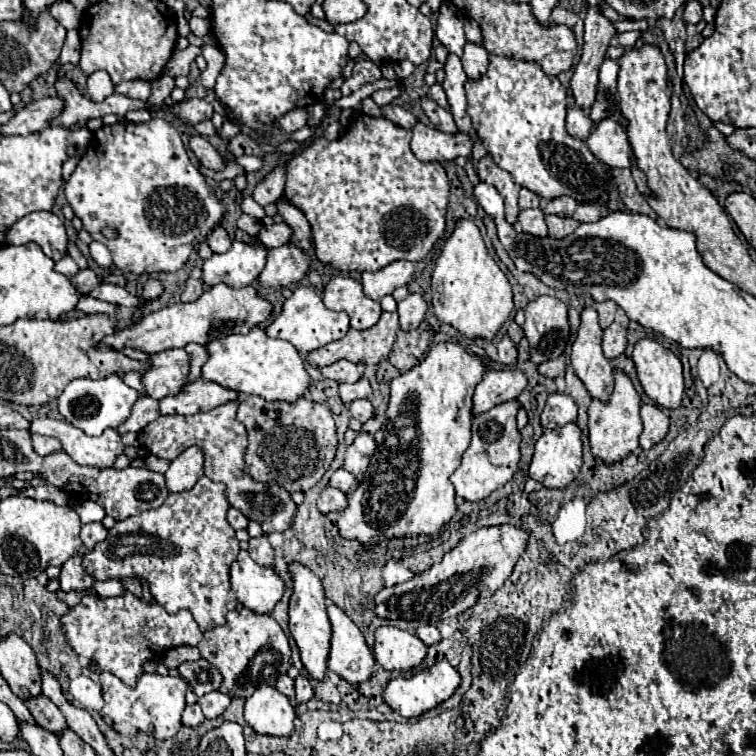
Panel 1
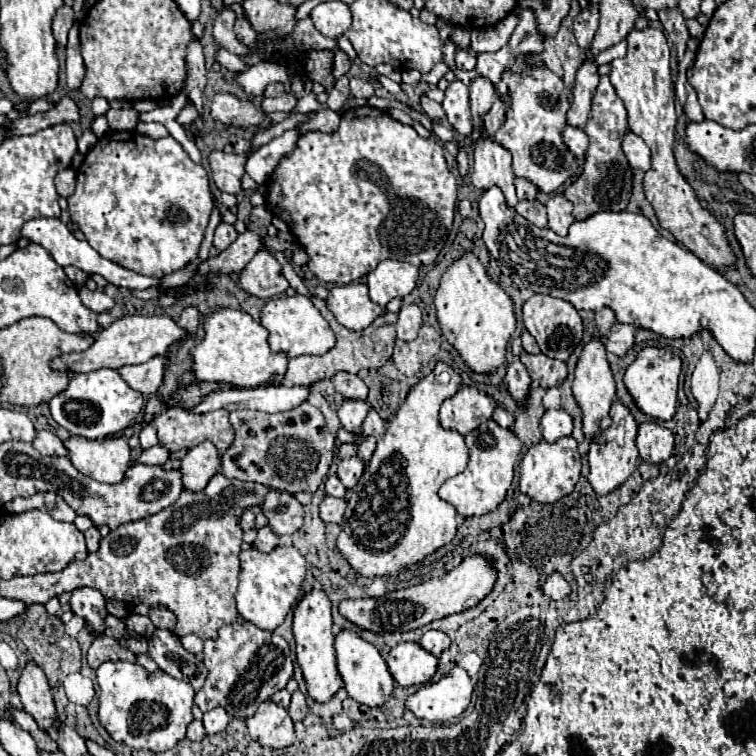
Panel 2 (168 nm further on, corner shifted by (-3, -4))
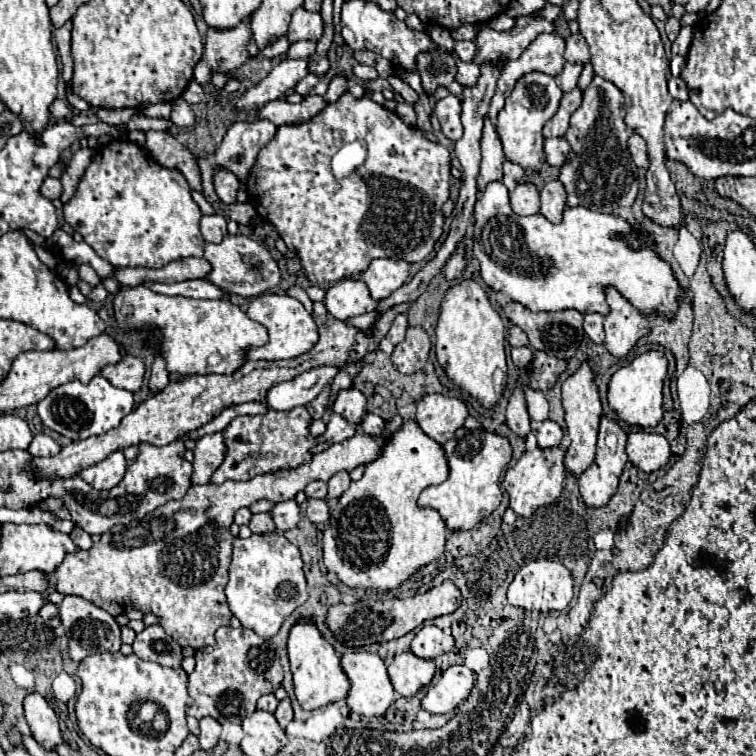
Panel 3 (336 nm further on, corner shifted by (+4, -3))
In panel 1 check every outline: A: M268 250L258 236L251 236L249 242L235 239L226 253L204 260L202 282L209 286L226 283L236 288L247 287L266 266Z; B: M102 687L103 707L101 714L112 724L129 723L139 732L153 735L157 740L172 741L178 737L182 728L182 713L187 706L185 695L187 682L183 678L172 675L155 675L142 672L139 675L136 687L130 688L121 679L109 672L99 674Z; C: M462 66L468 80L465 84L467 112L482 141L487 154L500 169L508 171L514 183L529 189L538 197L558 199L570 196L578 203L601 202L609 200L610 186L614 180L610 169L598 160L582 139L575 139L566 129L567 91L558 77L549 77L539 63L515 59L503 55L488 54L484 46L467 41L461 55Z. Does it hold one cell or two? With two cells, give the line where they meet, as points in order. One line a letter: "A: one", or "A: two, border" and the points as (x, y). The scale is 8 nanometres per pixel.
A: one
B: one
C: two, border (489, 54), (485, 72), (480, 76), (468, 79)

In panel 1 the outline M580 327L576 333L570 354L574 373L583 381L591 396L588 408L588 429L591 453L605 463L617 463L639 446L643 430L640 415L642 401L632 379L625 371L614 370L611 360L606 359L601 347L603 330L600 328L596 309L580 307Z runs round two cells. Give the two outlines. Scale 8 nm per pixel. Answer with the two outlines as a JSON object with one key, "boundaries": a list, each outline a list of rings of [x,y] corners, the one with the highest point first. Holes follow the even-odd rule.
{"boundaries":[[[[582,305],[580,310],[580,327],[571,346],[571,365],[591,398],[605,402],[614,388],[615,370],[611,360],[603,355],[603,330],[596,309]]],[[[615,370],[614,388],[610,399],[602,402],[591,398],[588,408],[588,429],[591,453],[594,458],[605,463],[617,463],[626,458],[639,446],[639,437],[643,430],[640,415],[642,401],[632,379],[625,371]]]]}

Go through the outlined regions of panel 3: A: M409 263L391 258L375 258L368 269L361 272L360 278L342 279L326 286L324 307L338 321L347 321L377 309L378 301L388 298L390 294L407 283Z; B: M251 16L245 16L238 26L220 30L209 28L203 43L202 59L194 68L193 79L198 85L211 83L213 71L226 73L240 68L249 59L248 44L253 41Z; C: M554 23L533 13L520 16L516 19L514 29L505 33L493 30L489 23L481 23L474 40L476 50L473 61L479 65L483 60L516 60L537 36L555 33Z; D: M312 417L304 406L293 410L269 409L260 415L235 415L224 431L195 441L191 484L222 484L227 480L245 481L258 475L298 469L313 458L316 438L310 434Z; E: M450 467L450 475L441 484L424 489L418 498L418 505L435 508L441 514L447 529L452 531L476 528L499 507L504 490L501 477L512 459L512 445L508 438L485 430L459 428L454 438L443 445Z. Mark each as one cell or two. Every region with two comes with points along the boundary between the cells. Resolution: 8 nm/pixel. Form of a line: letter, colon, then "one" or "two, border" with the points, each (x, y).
A: two, border (359, 278), (367, 287), (369, 294), (377, 301)
B: one
C: one
D: two, border (222, 433), (221, 436), (225, 450), (222, 461), (209, 477), (210, 481)
E: one

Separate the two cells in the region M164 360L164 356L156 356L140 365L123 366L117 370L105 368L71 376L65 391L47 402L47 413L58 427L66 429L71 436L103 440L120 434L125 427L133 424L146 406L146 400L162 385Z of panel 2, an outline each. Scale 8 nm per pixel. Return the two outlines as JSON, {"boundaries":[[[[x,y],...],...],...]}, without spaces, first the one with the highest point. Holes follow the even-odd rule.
{"boundaries":[[[[156,356],[140,365],[123,366],[116,371],[129,387],[139,391],[148,399],[157,393],[163,383],[164,360],[164,356]]],[[[105,368],[71,376],[65,391],[54,395],[46,407],[54,423],[66,429],[71,436],[103,440],[120,434],[125,427],[133,424],[135,417],[146,406],[146,400],[142,393],[129,387],[116,370]]]]}

